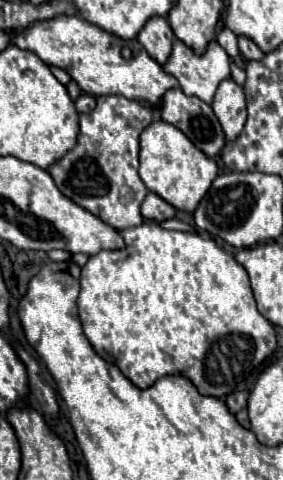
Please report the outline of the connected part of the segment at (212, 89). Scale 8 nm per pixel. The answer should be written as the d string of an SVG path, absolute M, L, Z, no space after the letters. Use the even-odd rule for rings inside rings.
M175 40L173 44L173 50L171 50L171 56L169 60L163 64L163 70L171 76L175 76L181 84L181 90L187 94L187 96L197 96L201 98L203 102L211 104L215 92L217 92L217 86L221 80L225 80L227 76L231 76L229 72L229 56L227 52L219 46L217 40L211 40L205 48L203 54L195 54L187 44L183 44L181 40Z

